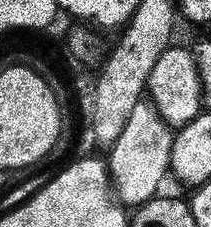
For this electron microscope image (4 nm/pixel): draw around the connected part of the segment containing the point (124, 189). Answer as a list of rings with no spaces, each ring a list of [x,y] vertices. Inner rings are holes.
[[[143,102],[134,109],[120,138],[108,149],[108,171],[117,199],[126,206],[137,206],[159,195],[162,179],[170,172],[174,132],[164,122],[153,103]]]

